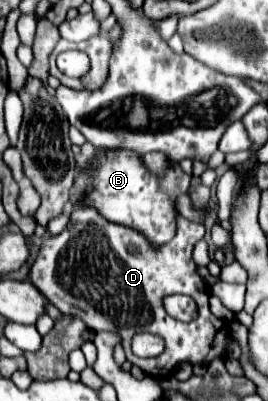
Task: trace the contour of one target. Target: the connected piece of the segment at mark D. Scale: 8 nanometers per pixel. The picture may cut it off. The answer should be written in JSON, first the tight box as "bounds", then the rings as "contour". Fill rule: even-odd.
{"bounds":[29,202,227,378],"contour":[[[77,202],[71,208],[71,224],[67,228],[51,238],[45,238],[39,252],[37,260],[33,262],[29,270],[29,280],[31,284],[47,298],[51,300],[63,314],[73,314],[79,316],[91,330],[101,332],[117,332],[123,338],[123,348],[127,354],[127,360],[131,364],[137,364],[147,376],[151,378],[165,378],[177,370],[179,364],[191,362],[191,364],[209,364],[213,358],[223,356],[227,352],[227,322],[215,318],[209,310],[209,284],[199,276],[197,264],[193,262],[193,246],[199,242],[205,234],[205,226],[191,222],[177,214],[177,232],[173,240],[153,246],[141,232],[131,230],[129,226],[107,222],[93,206],[86,206]],[[133,242],[137,246],[137,254],[127,254],[127,244]],[[171,294],[189,294],[195,298],[199,306],[199,316],[191,322],[179,322],[173,320],[165,308],[163,308],[163,298]],[[139,332],[149,332],[157,334],[165,340],[165,350],[155,356],[155,358],[139,358],[131,352],[131,338]]]}

